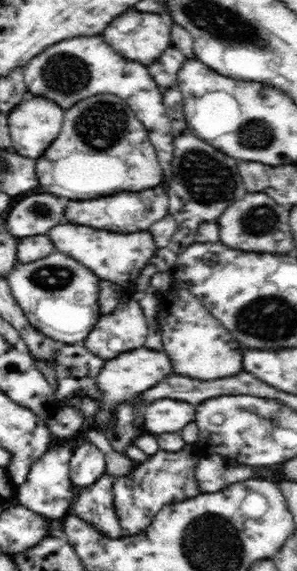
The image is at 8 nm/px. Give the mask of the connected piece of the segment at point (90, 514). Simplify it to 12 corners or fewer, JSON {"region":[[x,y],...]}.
{"region":[[104,473],[79,489],[70,512],[100,533],[123,536],[112,482]]}

